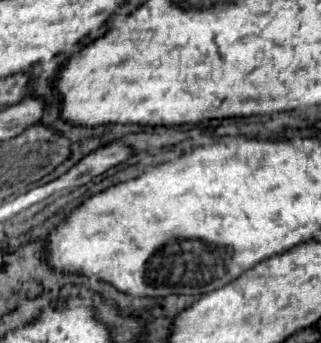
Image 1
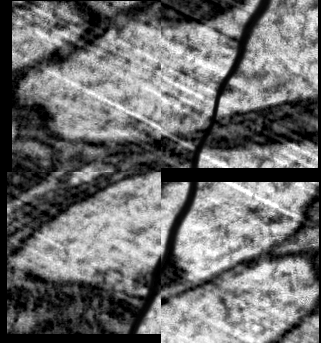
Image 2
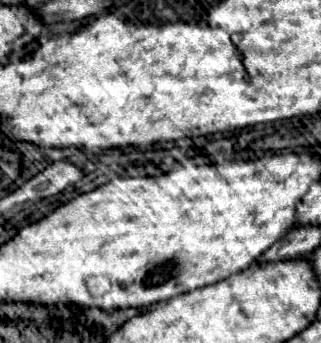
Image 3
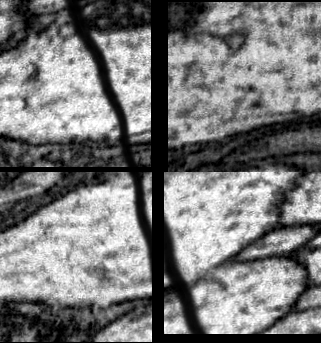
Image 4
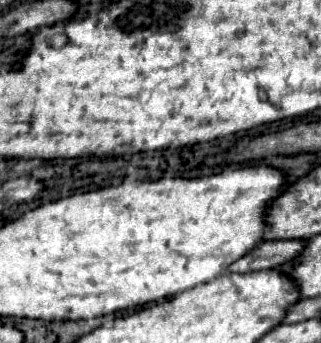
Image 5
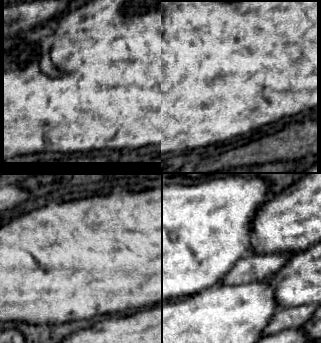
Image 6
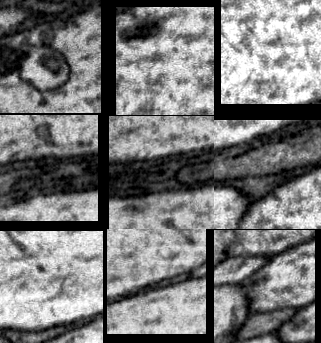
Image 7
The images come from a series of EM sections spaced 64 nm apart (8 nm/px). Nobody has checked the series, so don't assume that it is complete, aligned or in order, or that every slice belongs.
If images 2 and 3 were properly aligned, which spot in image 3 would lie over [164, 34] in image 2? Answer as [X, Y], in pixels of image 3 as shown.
[162, 34]

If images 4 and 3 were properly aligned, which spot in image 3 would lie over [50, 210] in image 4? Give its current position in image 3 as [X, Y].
[47, 218]

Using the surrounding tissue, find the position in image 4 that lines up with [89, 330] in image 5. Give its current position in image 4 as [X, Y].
[95, 323]

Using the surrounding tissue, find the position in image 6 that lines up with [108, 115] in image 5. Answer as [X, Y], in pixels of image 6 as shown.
[112, 104]

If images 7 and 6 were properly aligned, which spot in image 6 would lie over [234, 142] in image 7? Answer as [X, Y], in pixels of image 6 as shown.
[232, 138]

